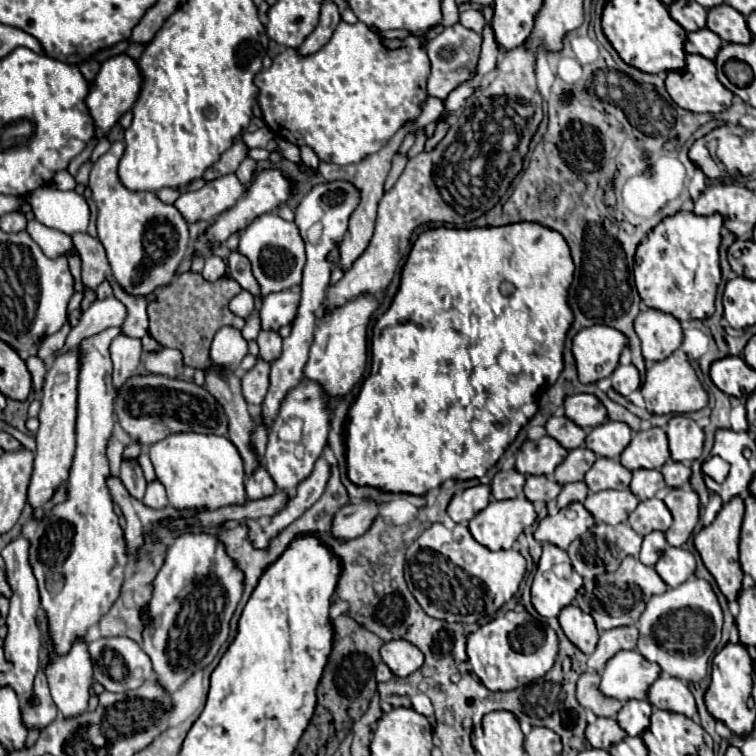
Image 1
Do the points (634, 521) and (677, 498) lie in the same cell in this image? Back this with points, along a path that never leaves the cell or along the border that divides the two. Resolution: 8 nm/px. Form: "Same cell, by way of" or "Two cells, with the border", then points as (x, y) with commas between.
Two cells, with the border (662, 497), (663, 502), (665, 502), (667, 508), (669, 508), (669, 512), (671, 512), (672, 514), (671, 527), (665, 533)

